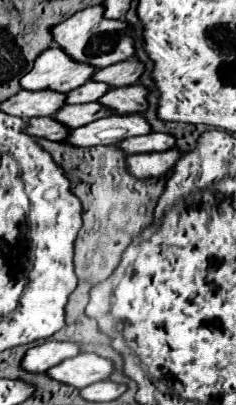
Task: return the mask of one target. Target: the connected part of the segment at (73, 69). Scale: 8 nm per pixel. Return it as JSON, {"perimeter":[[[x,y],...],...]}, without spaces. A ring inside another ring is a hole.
{"perimeter":[[[51,46],[37,56],[33,70],[19,80],[19,86],[23,90],[53,90],[67,94],[91,80],[93,74],[93,66],[79,64],[59,46]]]}

